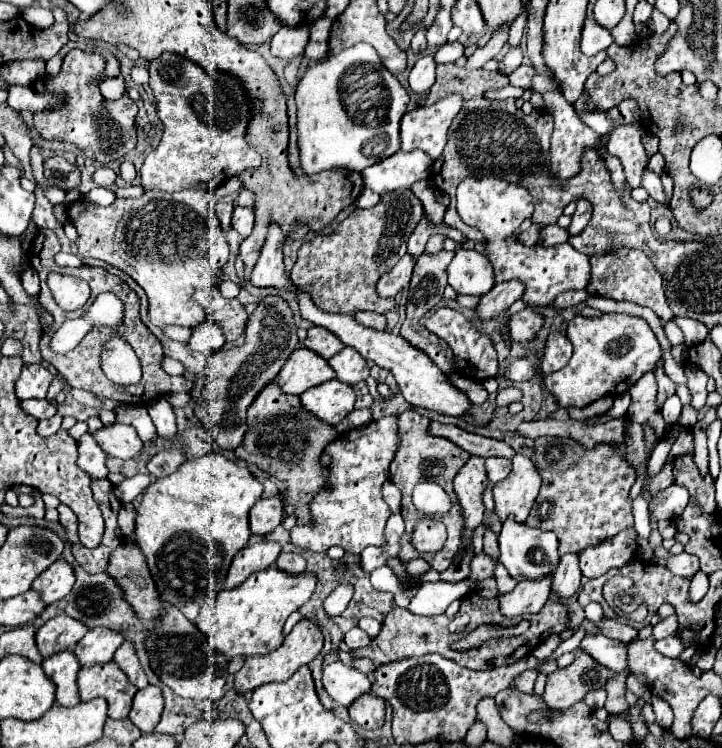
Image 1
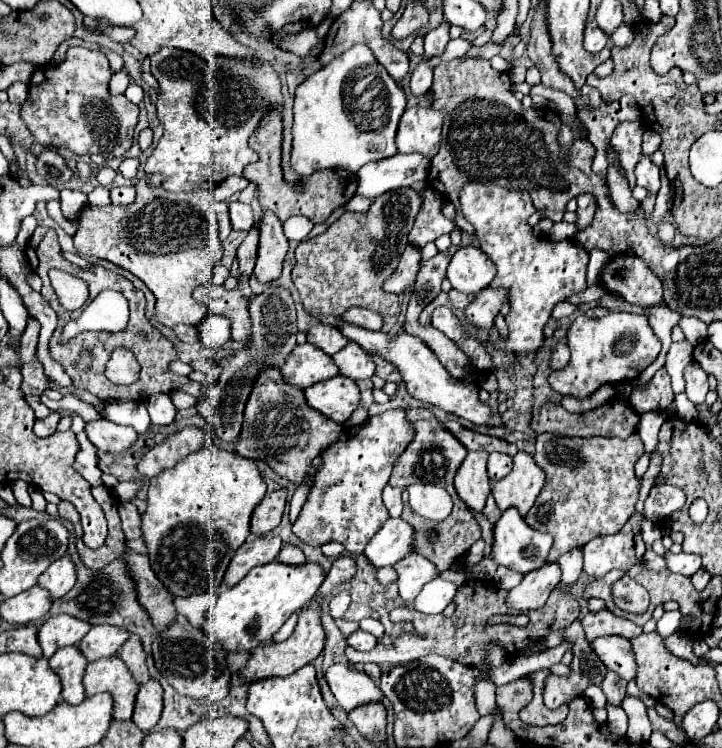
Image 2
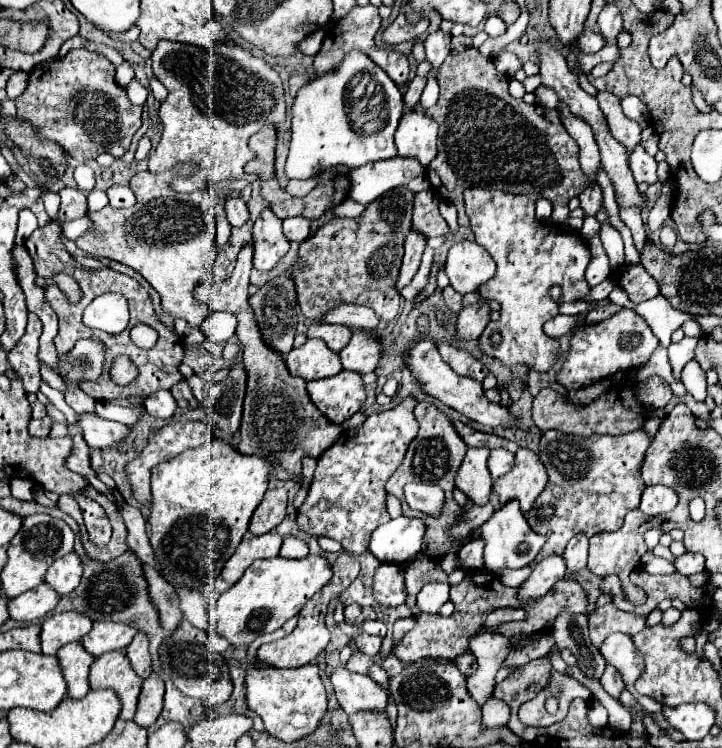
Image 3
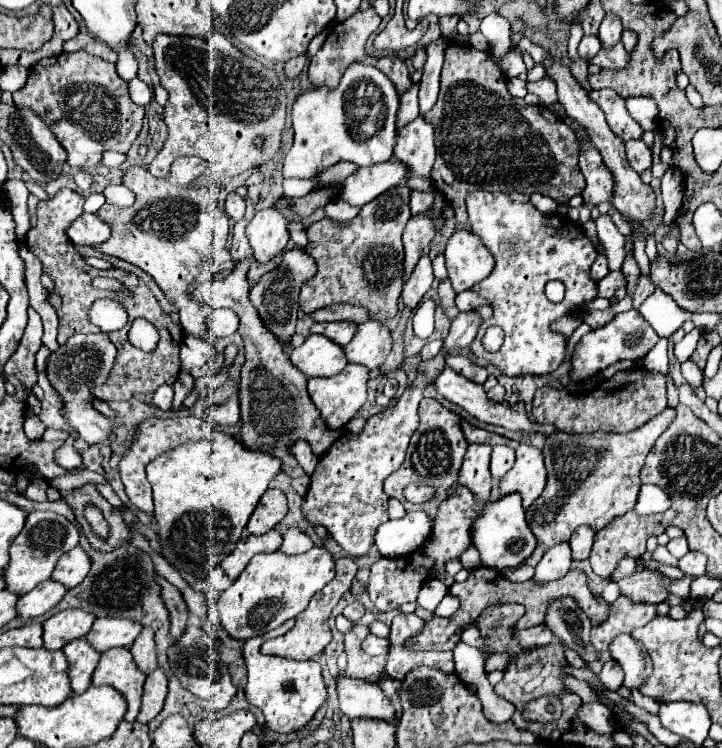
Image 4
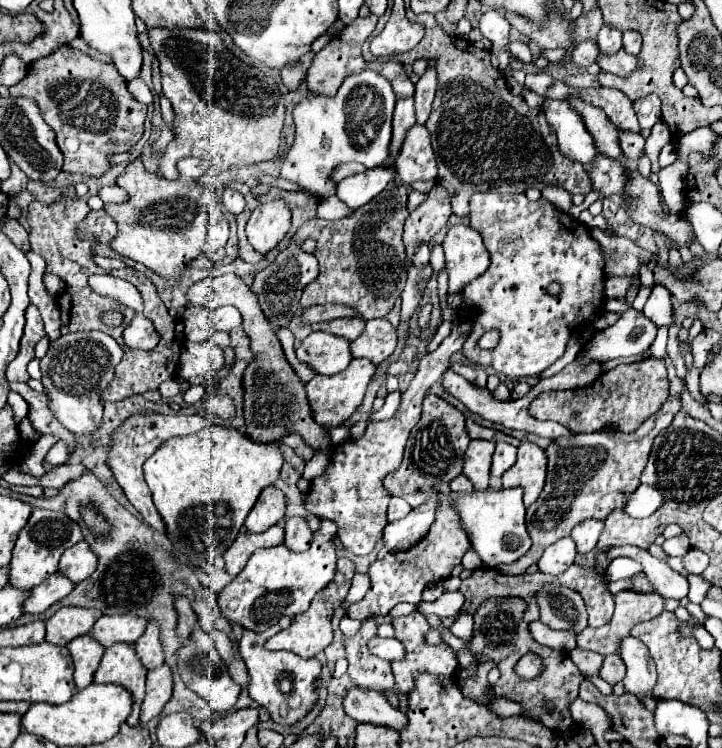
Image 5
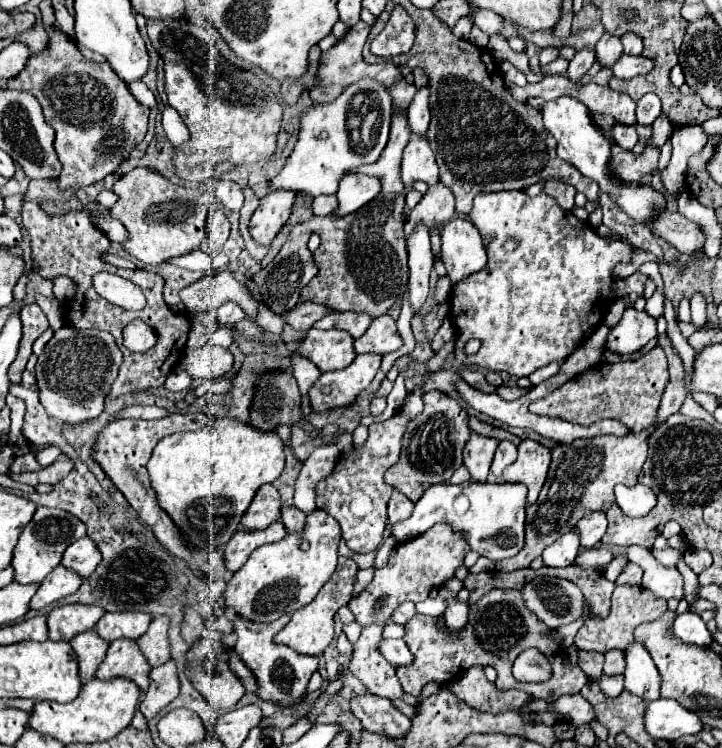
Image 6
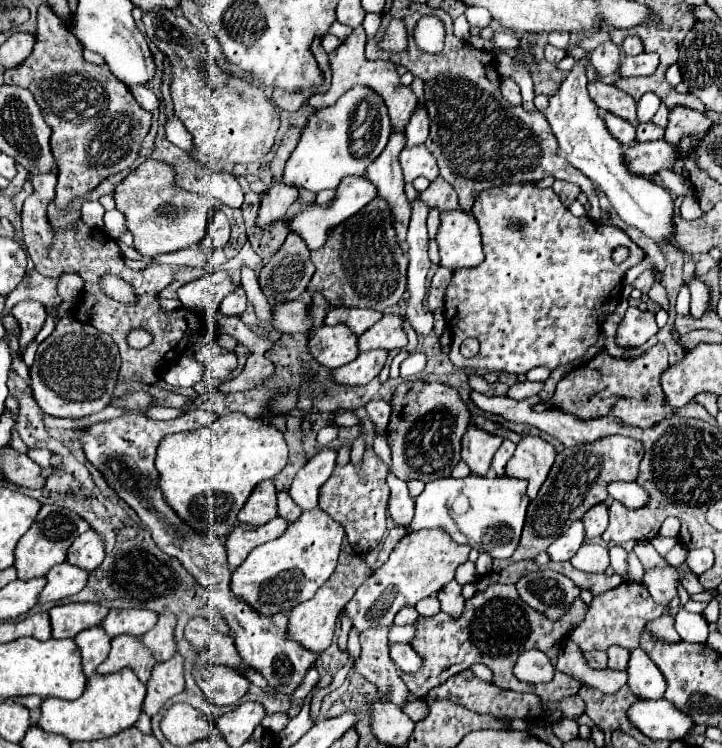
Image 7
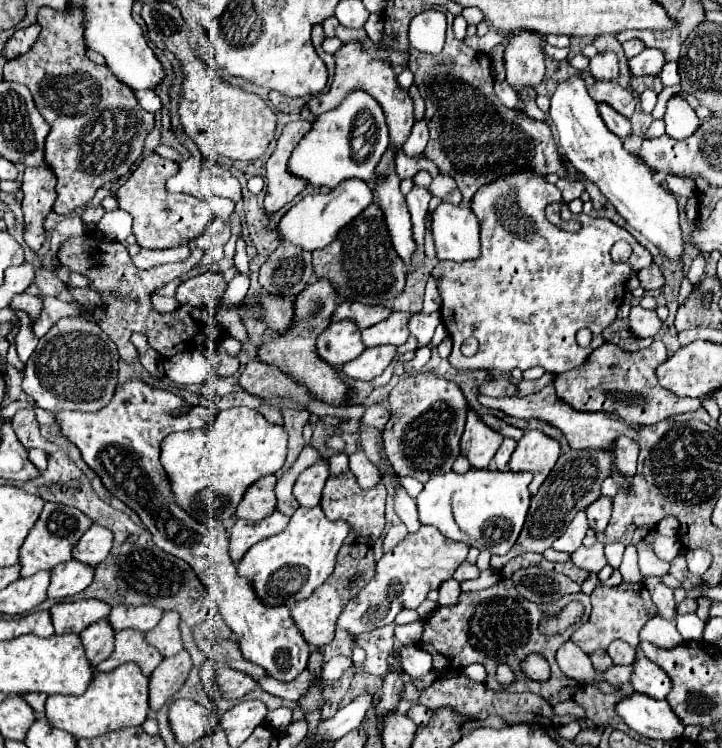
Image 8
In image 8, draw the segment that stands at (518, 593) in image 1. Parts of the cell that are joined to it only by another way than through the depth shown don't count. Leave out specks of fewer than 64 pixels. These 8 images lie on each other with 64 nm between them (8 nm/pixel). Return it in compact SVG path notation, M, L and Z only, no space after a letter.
M578 510L576 516L574 516L574 520L570 522L570 526L566 528L564 536L560 536L552 544L552 548L554 550L560 550L560 552L570 552L572 554L574 550L578 550L582 546L582 540L586 536L586 532L588 532L588 516L586 516L586 510Z

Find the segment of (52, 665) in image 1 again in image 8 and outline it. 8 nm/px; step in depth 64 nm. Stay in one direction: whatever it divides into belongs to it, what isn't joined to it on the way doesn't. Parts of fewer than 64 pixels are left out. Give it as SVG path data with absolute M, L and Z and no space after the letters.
M98 620L96 624L90 624L84 632L80 632L82 644L86 648L86 656L92 662L92 666L98 666L102 660L110 656L114 650L114 630L108 624L108 620Z

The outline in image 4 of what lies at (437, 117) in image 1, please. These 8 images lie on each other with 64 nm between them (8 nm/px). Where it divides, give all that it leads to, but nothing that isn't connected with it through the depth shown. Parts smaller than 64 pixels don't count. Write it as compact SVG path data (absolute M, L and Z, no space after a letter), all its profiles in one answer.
M418 116L416 120L412 120L412 124L404 126L404 130L400 130L398 134L394 158L410 170L410 176L430 178L436 158L432 124Z

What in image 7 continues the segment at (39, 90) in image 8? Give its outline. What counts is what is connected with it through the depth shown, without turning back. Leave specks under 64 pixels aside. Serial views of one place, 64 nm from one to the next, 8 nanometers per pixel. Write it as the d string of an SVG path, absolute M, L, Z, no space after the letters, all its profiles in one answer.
M42 4L38 8L38 28L36 28L36 44L32 54L18 66L4 70L4 82L28 88L38 106L42 108L46 124L52 128L50 148L58 166L58 184L56 184L56 206L66 210L74 200L84 200L88 192L92 192L102 180L118 174L134 164L138 158L142 140L150 132L152 114L138 106L132 92L126 84L122 84L108 66L96 66L84 60L84 46L74 36L72 24L64 24L60 16L56 16L50 6Z

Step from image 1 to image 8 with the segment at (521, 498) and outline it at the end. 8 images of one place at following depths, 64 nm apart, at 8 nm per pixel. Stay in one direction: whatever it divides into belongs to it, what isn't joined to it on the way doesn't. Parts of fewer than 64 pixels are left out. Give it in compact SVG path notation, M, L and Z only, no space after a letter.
M526 430L510 458L510 470L530 470L534 474L530 492L536 494L540 484L552 472L558 456L560 442L556 438L550 438L540 430Z

